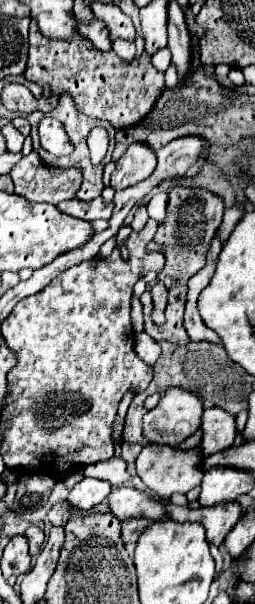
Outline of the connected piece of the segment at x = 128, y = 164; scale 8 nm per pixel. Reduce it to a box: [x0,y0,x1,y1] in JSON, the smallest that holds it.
[111,145,157,191]

